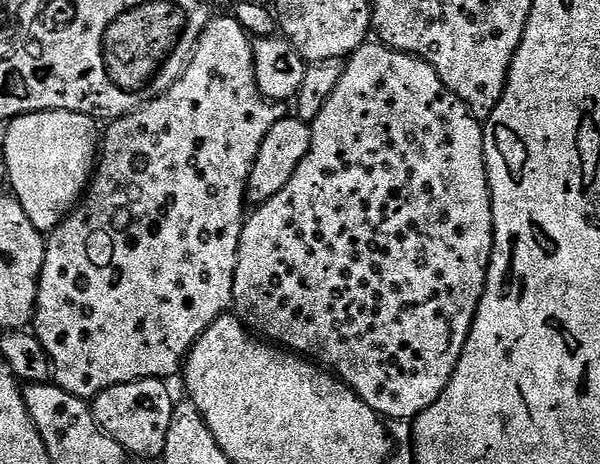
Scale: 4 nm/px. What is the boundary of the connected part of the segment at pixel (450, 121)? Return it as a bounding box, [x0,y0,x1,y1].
[232,40,492,420]

